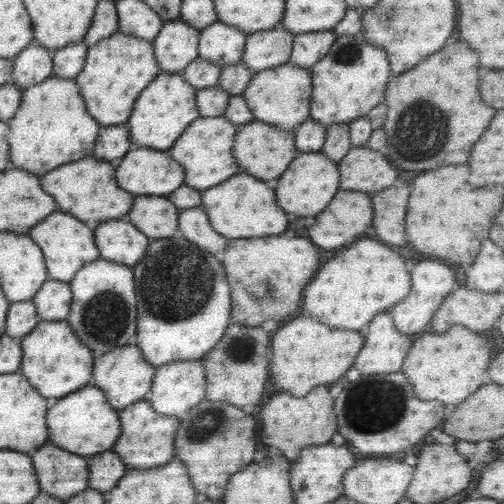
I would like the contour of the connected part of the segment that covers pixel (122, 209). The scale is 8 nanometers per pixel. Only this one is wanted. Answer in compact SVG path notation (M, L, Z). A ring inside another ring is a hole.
M84 158L74 164L56 168L48 172L40 182L42 190L46 190L56 200L56 204L60 204L62 212L74 214L74 218L85 222L93 231L106 220L125 219L122 216L130 212L134 200L132 194L118 188L114 178L114 166L110 166L108 162L100 162L96 158Z

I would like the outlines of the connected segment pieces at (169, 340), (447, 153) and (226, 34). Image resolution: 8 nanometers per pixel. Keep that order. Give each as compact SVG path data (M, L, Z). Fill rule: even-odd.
M180 231L170 238L149 241L146 252L133 266L137 294L137 331L134 344L140 349L144 360L154 368L172 362L201 360L226 332L231 324L231 288L222 262L213 254L194 246Z
M454 42L444 46L438 54L426 57L410 70L396 75L388 83L385 102L387 115L381 126L387 134L386 158L397 168L404 170L436 170L448 164L466 164L474 142L484 134L494 108L486 106L478 92L478 52L474 52L464 42Z
M217 20L200 33L199 58L219 67L236 64L244 54L246 39L245 32Z

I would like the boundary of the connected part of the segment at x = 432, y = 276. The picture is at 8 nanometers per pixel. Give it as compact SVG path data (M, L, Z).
M432 260L418 262L410 276L412 276L412 280L408 296L390 308L388 312L393 318L396 328L402 334L415 337L426 333L426 328L428 328L428 324L430 324L442 301L453 290L460 288L463 282L456 280L456 274L452 272L452 268L448 268L446 264L440 264L440 262L432 262Z

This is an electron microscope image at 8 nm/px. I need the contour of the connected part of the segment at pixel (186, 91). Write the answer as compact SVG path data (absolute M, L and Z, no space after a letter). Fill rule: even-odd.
M161 72L138 95L132 116L128 118L130 140L134 147L170 150L184 130L201 116L196 104L197 91L181 74Z

